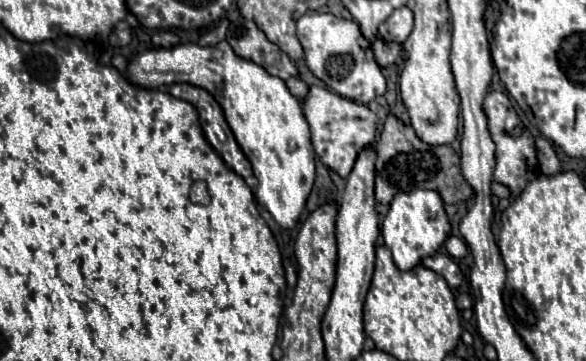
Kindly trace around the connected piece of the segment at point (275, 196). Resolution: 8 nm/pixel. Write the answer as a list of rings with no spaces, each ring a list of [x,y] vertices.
[[[226,40],[217,43],[215,47],[199,47],[197,43],[181,43],[171,49],[159,47],[159,49],[137,53],[129,59],[125,77],[129,83],[143,87],[143,89],[159,89],[163,85],[189,83],[189,85],[209,91],[217,99],[221,109],[225,111],[225,119],[239,147],[243,149],[243,153],[253,165],[253,173],[259,181],[257,191],[255,191],[257,201],[273,215],[273,219],[281,227],[285,229],[295,227],[315,181],[315,155],[310,141],[310,128],[301,111],[301,101],[289,93],[289,89],[279,77],[269,75],[263,67],[259,67],[257,63],[251,63],[249,59],[235,55],[235,51],[229,47]]]

